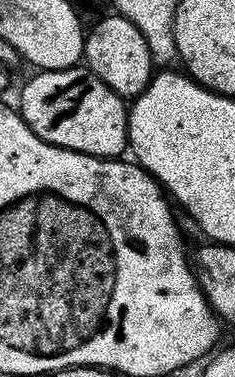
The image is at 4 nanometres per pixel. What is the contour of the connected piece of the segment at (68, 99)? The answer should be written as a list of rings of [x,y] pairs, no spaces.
[[[75,65],[59,71],[38,71],[22,87],[16,110],[23,121],[44,141],[69,151],[95,155],[101,159],[116,159],[127,150],[130,141],[130,113],[125,98],[117,95],[85,66]]]

